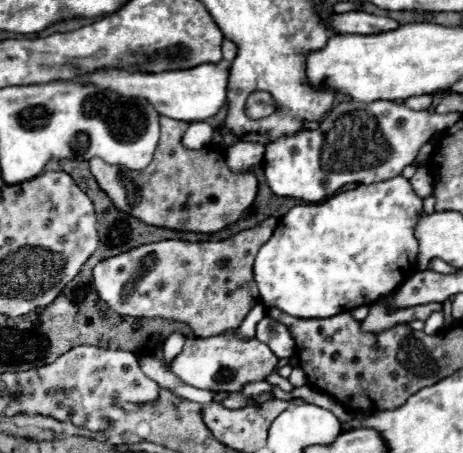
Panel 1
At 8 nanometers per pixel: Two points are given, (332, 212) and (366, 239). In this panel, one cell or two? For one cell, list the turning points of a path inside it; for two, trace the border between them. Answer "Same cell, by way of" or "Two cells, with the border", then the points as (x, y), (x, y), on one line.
Same cell, by way of (351, 223)

